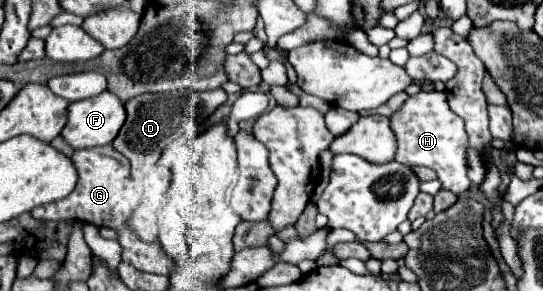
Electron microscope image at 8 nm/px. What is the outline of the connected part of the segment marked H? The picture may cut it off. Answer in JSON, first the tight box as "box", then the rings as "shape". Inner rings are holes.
{"box":[391,92,471,196],"shape":[[[425,92],[411,96],[393,116],[391,126],[397,136],[397,156],[395,160],[407,166],[427,166],[433,168],[443,182],[445,190],[451,190],[457,196],[463,196],[471,188],[467,176],[467,132],[463,120],[451,112],[447,106],[447,96],[443,92]]]}

